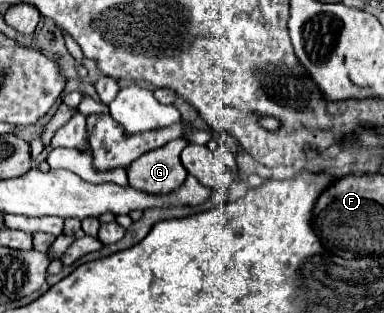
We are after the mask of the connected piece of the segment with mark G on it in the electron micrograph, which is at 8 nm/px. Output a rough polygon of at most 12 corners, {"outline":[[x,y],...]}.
{"outline":[[177,139],[141,155],[127,169],[129,185],[155,195],[187,177]]}

